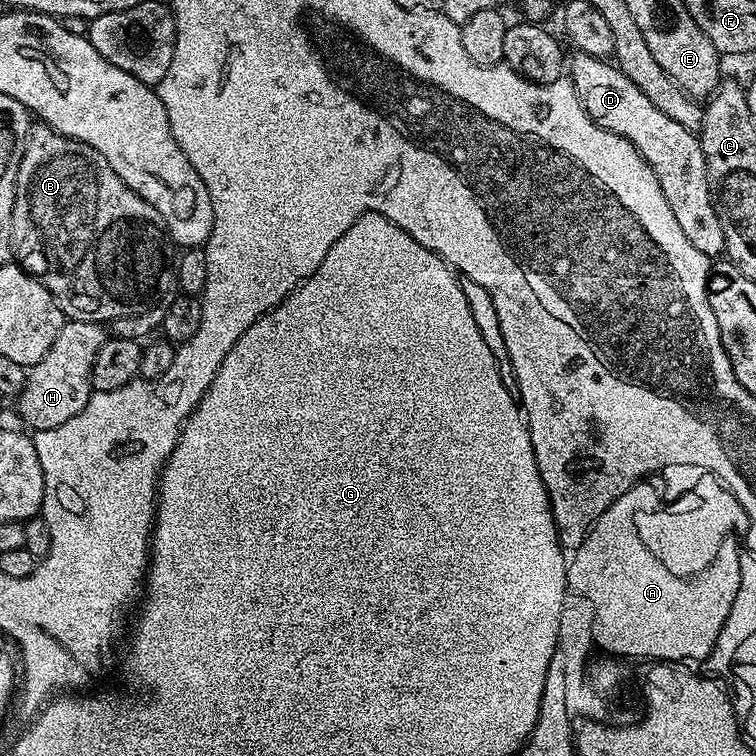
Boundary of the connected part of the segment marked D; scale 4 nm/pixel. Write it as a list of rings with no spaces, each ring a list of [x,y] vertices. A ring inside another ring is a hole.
[[[576,52],[573,57],[570,79],[588,117],[598,127],[629,140],[638,154],[642,154],[658,178],[658,186],[662,186],[662,194],[666,194],[666,202],[670,202],[670,210],[674,210],[674,218],[686,239],[709,258],[723,257],[722,222],[718,222],[718,214],[712,205],[706,158],[702,154],[699,135],[666,118],[666,114],[662,114],[662,110],[658,110],[658,106],[654,106],[654,102],[650,102],[650,98],[646,98],[646,94],[642,94],[642,90],[638,90],[615,63],[585,52]]]

